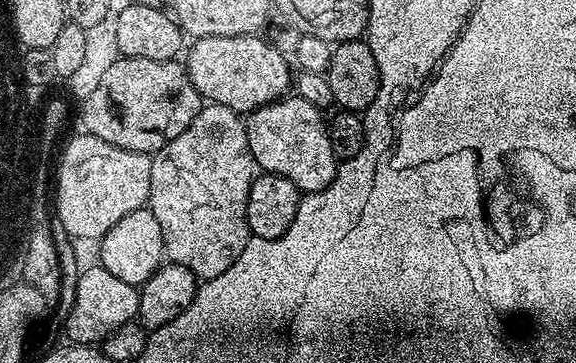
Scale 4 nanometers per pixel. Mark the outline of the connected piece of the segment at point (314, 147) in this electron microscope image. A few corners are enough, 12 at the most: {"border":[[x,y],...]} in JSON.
{"border":[[298,96],[252,111],[260,171],[321,192],[337,159],[324,111]]}

